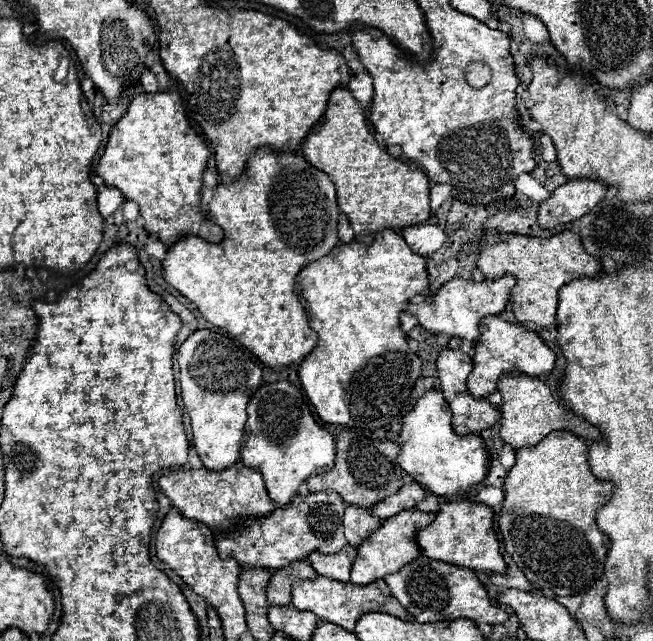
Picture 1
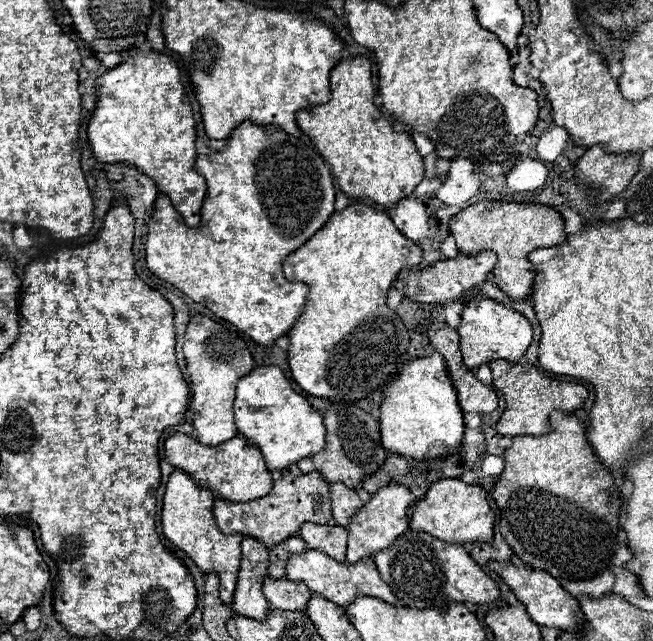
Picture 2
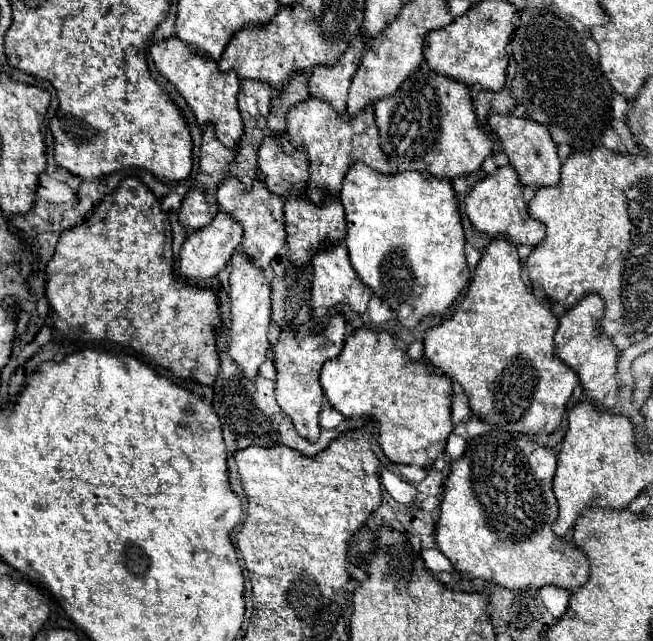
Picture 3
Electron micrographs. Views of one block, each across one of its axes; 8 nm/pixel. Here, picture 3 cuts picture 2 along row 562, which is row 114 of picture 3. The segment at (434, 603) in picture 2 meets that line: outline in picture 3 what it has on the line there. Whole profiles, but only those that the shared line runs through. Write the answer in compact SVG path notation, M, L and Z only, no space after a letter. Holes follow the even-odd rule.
M422 62L420 68L416 68L412 76L408 76L392 96L380 98L374 104L374 112L376 112L376 124L380 130L382 150L388 156L394 172L420 170L428 176L452 180L454 176L464 176L480 170L484 158L492 152L492 146L494 146L492 136L484 132L478 124L470 88L466 84L462 86L460 82L454 82L448 76L436 74L434 70L428 68L426 62Z

